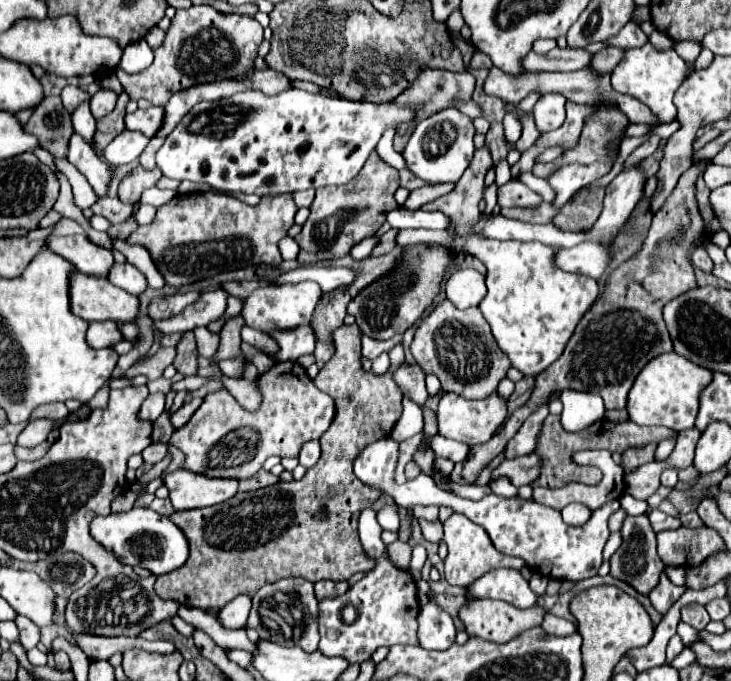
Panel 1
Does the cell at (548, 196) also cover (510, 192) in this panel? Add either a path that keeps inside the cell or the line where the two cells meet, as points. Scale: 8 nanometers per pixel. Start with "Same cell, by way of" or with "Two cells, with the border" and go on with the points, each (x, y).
Two cells, with the border (517, 180), (522, 181), (532, 191), (541, 195), (542, 203)

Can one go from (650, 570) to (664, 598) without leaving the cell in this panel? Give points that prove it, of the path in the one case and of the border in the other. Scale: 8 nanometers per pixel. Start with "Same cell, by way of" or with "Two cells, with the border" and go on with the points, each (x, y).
Two cells, with the border (649, 596), (651, 594), (651, 591), (653, 591), (653, 589), (655, 589), (655, 587), (657, 587), (657, 585), (660, 583), (662, 572), (665, 571)

